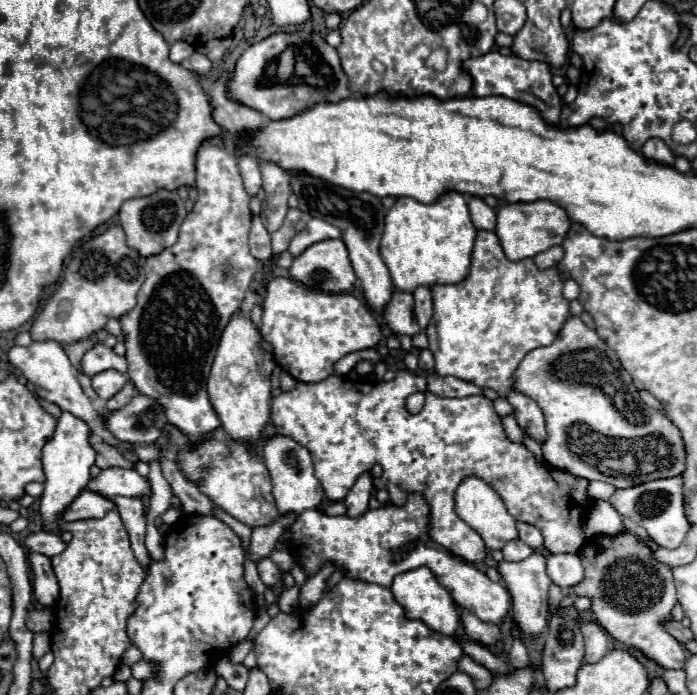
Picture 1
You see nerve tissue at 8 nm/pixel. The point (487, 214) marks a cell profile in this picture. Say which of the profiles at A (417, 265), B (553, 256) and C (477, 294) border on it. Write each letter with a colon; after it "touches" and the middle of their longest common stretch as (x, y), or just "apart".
A: touches (469, 214)
B: apart
C: touches (486, 229)

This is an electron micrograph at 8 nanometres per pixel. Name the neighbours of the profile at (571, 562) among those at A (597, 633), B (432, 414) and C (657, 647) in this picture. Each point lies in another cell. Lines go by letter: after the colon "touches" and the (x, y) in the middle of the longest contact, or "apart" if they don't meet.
A: apart
B: touches (564, 552)
C: touches (577, 583)

